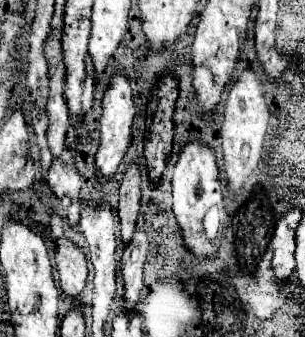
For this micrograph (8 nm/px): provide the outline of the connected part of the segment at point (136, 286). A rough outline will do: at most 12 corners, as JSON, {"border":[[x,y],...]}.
{"border":[[137,233],[125,247],[121,273],[127,311],[135,309],[143,287],[149,237]]}

